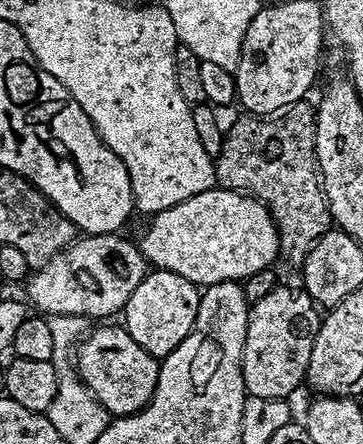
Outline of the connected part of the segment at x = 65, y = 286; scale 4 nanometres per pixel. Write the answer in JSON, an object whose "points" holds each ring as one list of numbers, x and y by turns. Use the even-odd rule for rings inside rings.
{"points":[[109,232,107,234,97,234,97,235,88,235,82,236,77,240,74,240,73,244,69,247,65,247,64,250,60,251,59,254,56,254,55,257,51,259,47,263,47,265,43,268,38,268,34,270,28,281,26,282,27,285,27,297,26,300,32,305,32,303,36,306,34,307,38,312,48,316,55,316,55,315,82,315,86,319,92,319,92,317,109,317,115,313,120,314,130,299,131,294,139,287,142,281,145,279,149,272,149,263,145,259,144,255,139,249,139,246,136,242,132,243,125,239,124,234,118,232]]}

